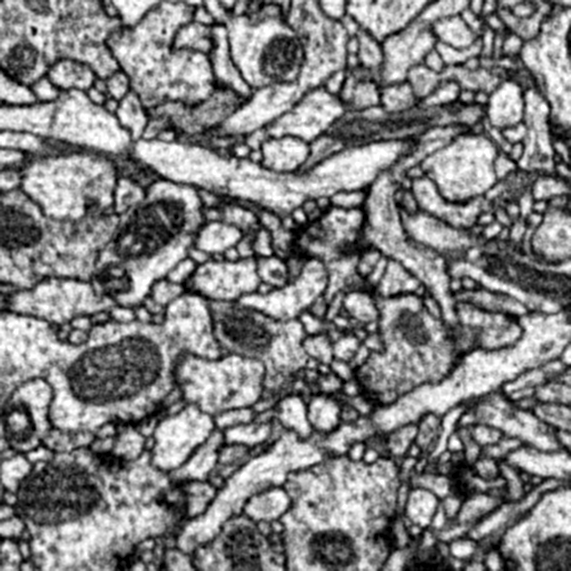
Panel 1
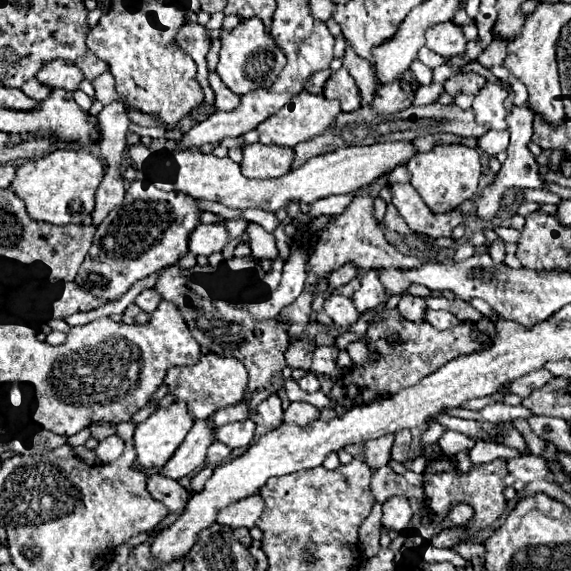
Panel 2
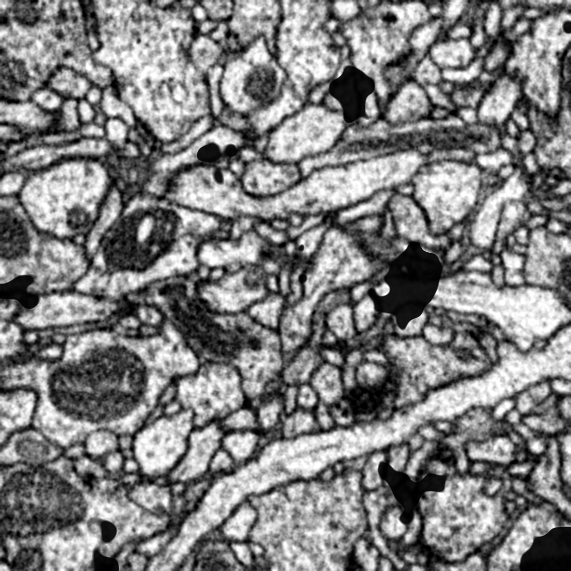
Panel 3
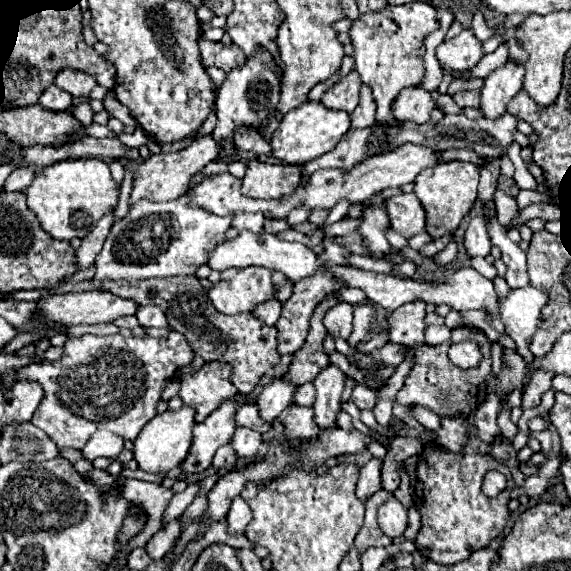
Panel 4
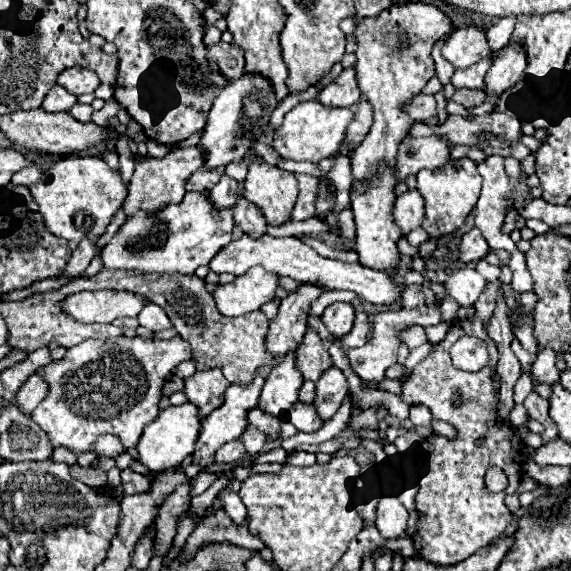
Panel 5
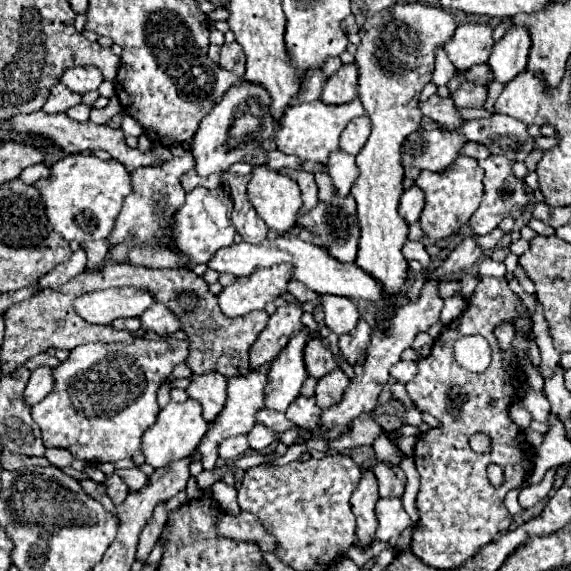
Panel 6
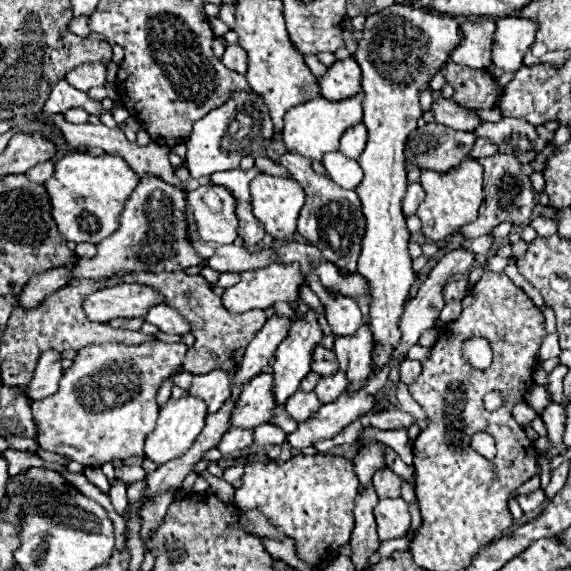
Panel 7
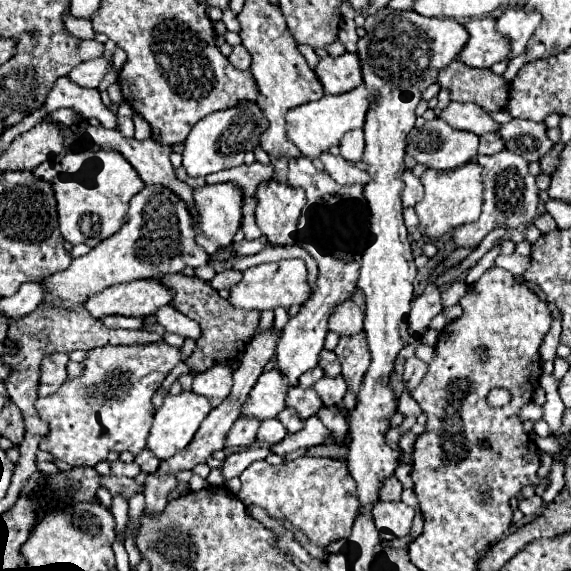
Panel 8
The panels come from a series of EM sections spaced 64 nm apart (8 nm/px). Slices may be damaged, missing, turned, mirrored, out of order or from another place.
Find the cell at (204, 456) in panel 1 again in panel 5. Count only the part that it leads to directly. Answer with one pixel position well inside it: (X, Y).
(228, 423)

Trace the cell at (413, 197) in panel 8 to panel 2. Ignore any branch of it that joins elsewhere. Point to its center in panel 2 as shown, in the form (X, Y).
(409, 204)

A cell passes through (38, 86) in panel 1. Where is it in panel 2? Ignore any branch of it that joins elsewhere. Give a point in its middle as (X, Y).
(34, 88)

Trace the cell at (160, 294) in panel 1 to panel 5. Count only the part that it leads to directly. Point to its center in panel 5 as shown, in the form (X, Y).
(155, 319)

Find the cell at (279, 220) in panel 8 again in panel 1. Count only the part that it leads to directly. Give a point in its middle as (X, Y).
(279, 155)

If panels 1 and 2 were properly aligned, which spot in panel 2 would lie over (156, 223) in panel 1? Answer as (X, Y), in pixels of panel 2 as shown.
(138, 225)

